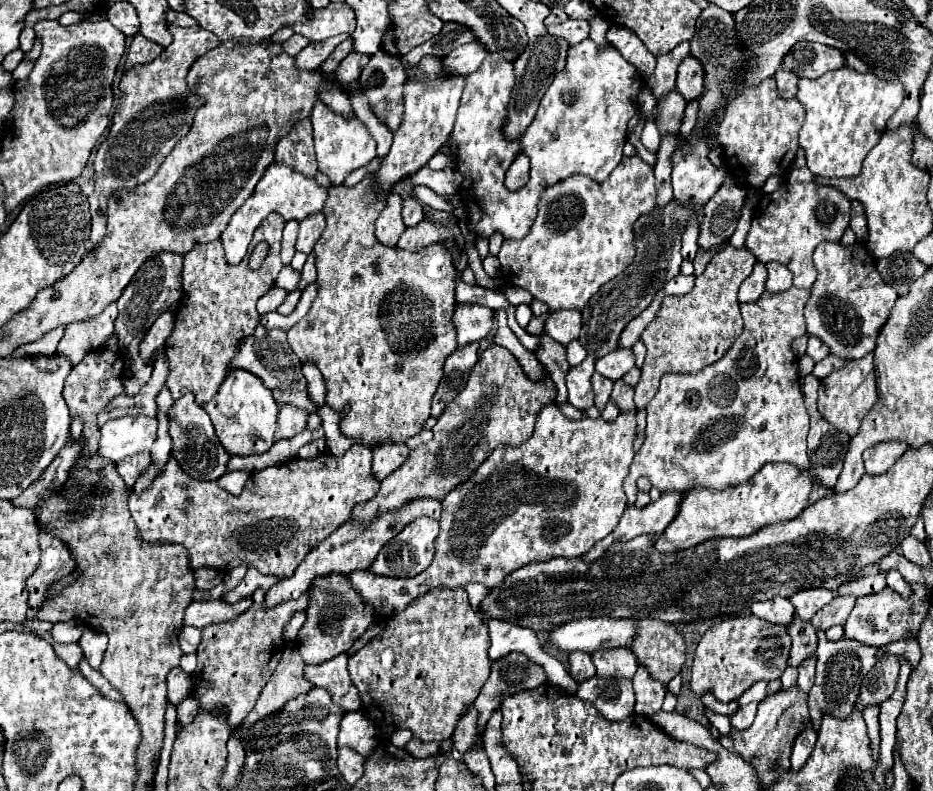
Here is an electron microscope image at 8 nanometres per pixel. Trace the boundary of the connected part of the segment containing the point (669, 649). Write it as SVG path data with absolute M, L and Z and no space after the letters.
M638 620L638 634L632 652L638 662L648 668L652 678L668 684L680 674L686 662L686 642L674 624L662 620Z

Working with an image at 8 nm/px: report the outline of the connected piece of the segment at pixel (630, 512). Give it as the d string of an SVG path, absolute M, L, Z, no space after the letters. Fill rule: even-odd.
M664 492L656 502L650 502L644 508L628 506L616 530L606 540L596 544L594 550L590 550L582 558L590 562L600 558L606 550L606 544L612 544L612 542L628 542L642 534L650 534L650 536L662 534L662 530L666 530L666 526L672 522L674 514L678 514L678 506L684 494L686 492Z

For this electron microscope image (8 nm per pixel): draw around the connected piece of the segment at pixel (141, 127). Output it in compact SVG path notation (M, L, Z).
M170 26L170 32L174 36L174 42L164 48L162 54L150 64L134 66L120 82L120 98L112 116L112 126L94 160L96 188L88 198L92 214L92 246L98 246L106 234L104 212L108 198L120 190L132 190L138 184L148 182L158 172L162 160L166 160L172 148L188 134L192 126L192 110L198 110L198 106L202 106L202 100L188 88L186 74L194 60L216 48L220 40L200 26Z

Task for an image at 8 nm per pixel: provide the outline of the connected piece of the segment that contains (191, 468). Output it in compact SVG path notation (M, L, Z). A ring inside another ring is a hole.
M192 394L182 396L174 402L170 408L170 436L172 436L172 456L178 460L180 468L198 480L218 480L228 472L228 460L230 454L226 454L224 446L218 442L218 436L214 434L214 426L208 418L208 414L194 402Z

